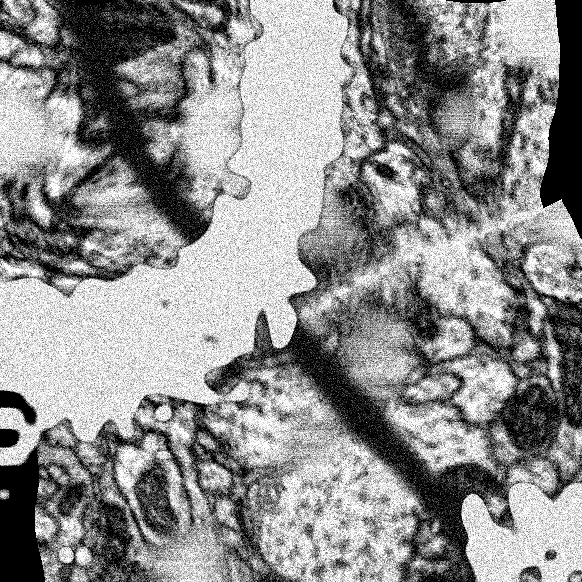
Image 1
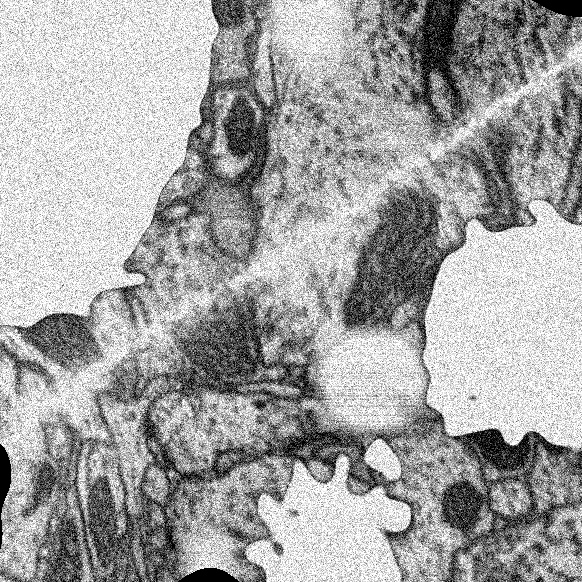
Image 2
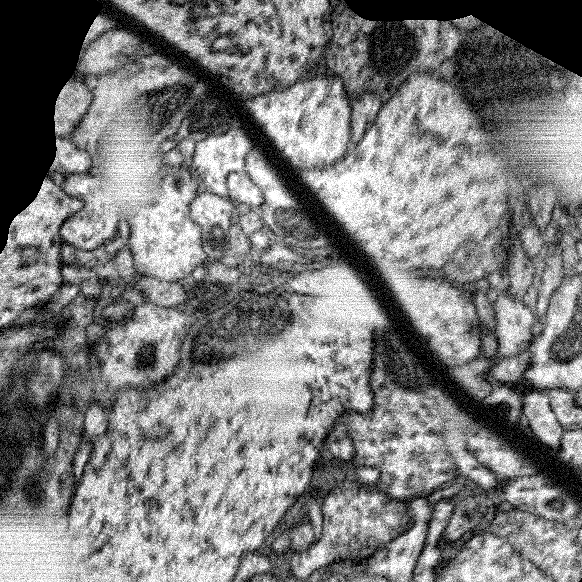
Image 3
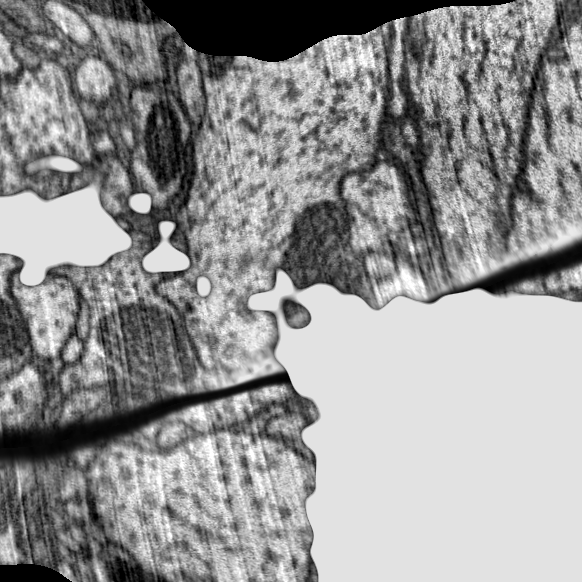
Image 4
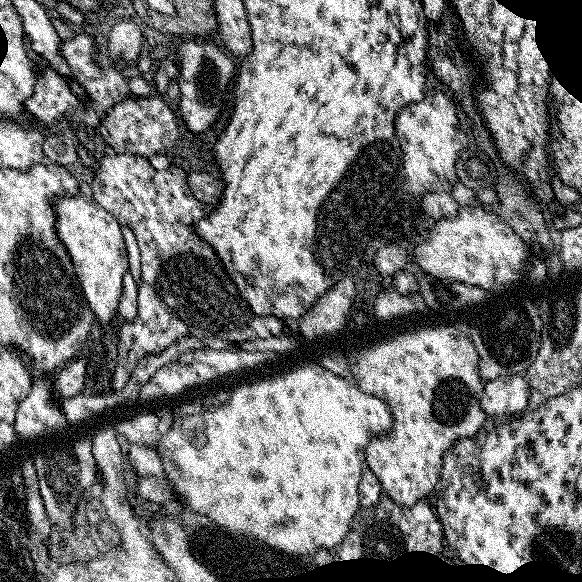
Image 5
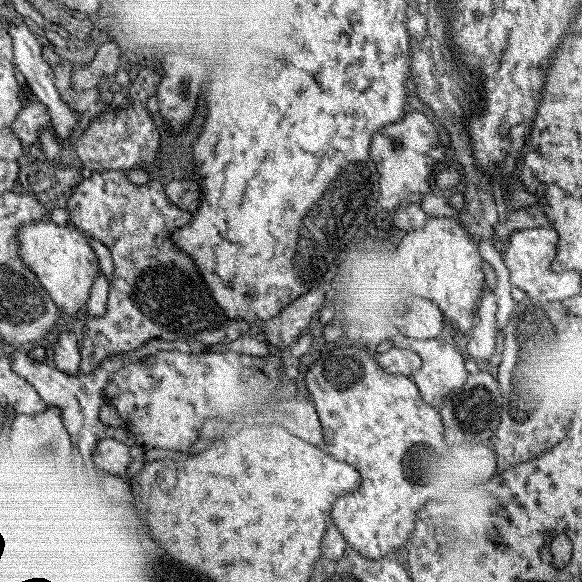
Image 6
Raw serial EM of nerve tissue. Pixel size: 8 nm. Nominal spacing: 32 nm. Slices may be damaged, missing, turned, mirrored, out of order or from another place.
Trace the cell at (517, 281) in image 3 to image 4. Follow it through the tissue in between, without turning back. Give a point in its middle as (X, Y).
(74, 486)

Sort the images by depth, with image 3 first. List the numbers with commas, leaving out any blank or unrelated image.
3, 1, 6, 5, 2, 4

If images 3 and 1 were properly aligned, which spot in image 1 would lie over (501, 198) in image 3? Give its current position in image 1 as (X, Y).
(266, 552)

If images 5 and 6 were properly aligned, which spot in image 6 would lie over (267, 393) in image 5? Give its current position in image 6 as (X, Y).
(240, 453)

